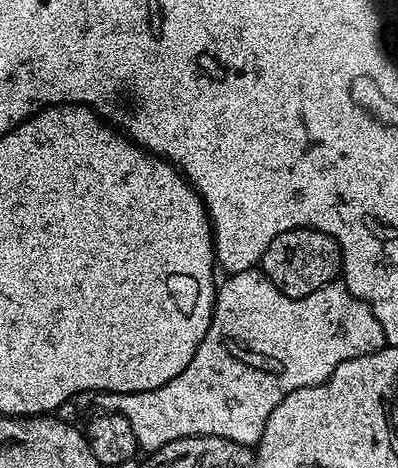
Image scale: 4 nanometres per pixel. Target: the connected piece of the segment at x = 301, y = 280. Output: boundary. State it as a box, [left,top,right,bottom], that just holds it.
[261,228,343,298]

